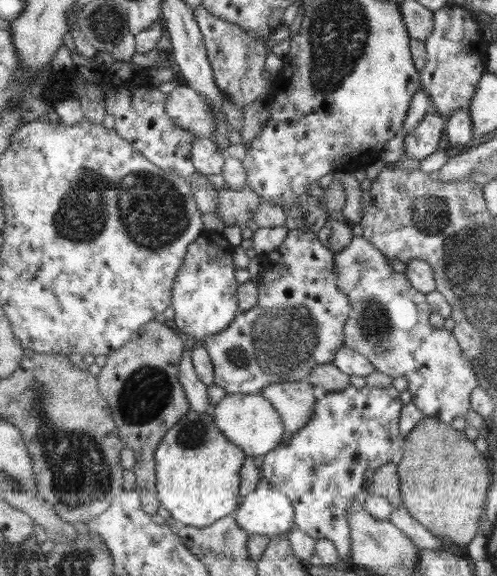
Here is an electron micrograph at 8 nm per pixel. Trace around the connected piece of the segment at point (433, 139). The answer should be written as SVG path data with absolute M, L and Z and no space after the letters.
M429 111L420 119L416 128L408 132L404 139L404 156L410 159L423 160L438 149L440 137L444 131L446 119Z

